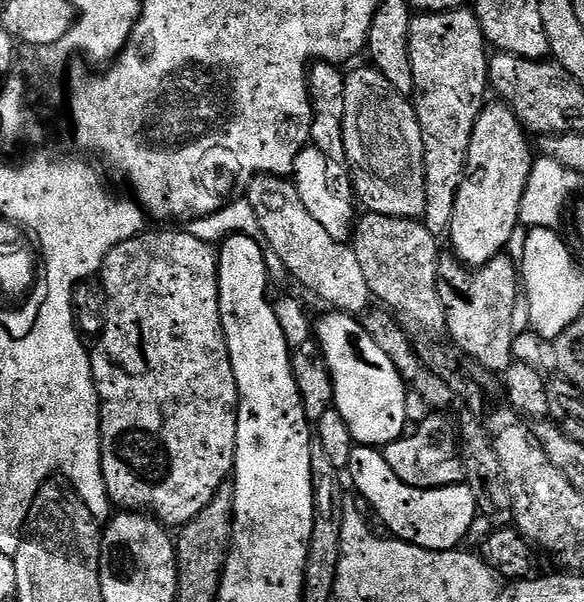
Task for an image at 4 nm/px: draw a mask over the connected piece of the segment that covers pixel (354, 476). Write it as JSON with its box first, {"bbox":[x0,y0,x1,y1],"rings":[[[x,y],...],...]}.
{"bbox":[347,445,479,552],"rings":[[[357,445],[351,451],[347,477],[353,480],[353,485],[358,489],[359,497],[366,501],[370,510],[390,529],[396,540],[405,541],[408,545],[414,545],[420,549],[430,549],[431,551],[445,552],[447,549],[457,549],[460,541],[469,533],[469,528],[473,525],[473,520],[478,520],[479,510],[477,500],[472,489],[462,483],[460,485],[448,485],[442,489],[416,489],[399,479],[391,467],[387,467],[387,459],[380,448],[371,445]]]}

